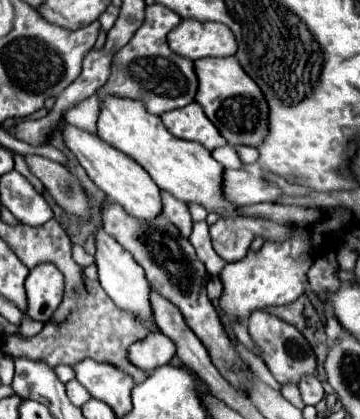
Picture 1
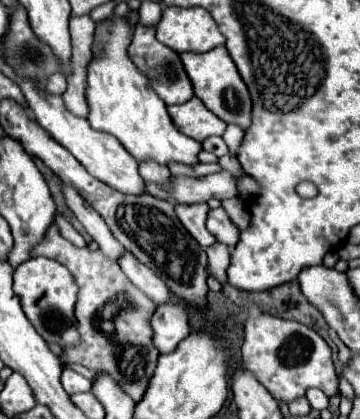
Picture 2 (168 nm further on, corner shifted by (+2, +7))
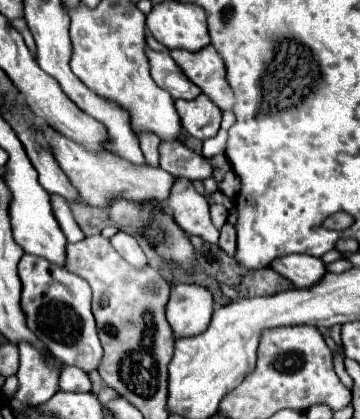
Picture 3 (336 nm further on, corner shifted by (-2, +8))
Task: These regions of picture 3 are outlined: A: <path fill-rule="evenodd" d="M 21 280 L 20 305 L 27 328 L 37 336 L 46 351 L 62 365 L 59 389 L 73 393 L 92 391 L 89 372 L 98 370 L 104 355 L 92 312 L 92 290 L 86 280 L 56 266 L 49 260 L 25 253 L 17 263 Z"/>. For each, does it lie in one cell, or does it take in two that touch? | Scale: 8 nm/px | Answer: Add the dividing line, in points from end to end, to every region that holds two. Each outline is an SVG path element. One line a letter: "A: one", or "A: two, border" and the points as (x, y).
A: two, border (62, 365), (75, 365), (87, 374)

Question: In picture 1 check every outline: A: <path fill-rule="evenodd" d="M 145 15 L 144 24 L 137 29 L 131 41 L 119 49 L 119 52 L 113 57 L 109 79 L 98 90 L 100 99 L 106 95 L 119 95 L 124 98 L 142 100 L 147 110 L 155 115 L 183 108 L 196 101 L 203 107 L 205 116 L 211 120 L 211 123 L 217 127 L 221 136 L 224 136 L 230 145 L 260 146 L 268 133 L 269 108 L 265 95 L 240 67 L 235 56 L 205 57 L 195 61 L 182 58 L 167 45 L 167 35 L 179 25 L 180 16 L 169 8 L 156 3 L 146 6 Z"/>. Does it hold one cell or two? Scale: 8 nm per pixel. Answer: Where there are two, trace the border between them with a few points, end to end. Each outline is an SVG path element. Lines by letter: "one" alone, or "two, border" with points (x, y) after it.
A: two, border (193, 61), (192, 66), (197, 80), (195, 100)

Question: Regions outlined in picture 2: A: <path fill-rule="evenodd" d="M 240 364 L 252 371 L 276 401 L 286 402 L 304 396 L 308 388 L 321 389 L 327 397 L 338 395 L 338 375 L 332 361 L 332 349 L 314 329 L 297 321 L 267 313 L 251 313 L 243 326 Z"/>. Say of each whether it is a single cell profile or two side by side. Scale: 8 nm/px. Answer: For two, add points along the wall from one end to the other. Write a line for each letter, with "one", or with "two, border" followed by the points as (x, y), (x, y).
A: one

